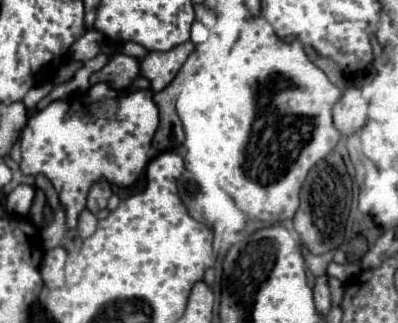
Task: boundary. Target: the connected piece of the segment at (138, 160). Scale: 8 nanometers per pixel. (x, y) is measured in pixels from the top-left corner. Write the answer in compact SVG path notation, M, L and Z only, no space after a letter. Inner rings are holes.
M105 82L93 84L83 96L67 98L67 100L53 100L45 110L37 112L29 118L25 132L21 134L21 172L23 174L45 174L53 188L59 194L61 208L67 218L67 232L65 232L65 250L73 250L73 242L77 238L77 222L79 214L85 210L87 194L91 186L99 180L107 180L109 184L117 184L119 188L137 186L139 176L145 172L149 156L147 150L151 146L153 134L159 126L159 108L153 102L151 90L113 90Z

